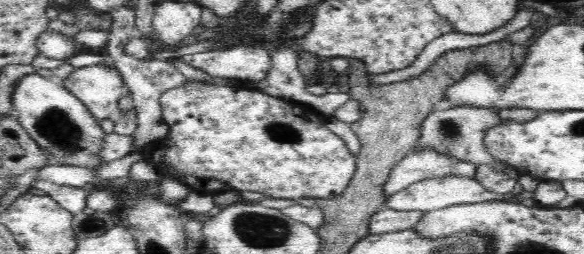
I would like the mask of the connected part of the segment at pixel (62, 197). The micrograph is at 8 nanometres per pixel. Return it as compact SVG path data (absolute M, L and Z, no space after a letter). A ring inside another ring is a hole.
M36 178L31 182L32 189L45 191L54 201L58 202L64 209L73 214L87 208L86 199L88 199L88 187L70 187L67 185L58 185L50 181L44 181Z

